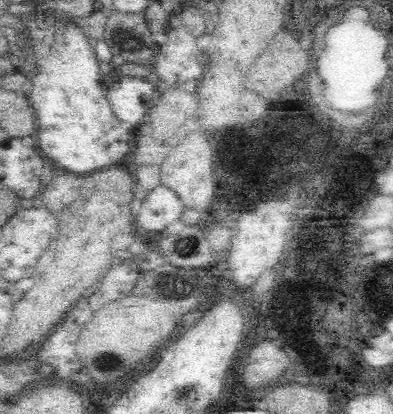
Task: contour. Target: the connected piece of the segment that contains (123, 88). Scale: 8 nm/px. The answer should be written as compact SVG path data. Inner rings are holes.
M120 76L118 82L108 90L108 100L112 104L114 114L120 120L128 120L128 122L140 122L142 116L154 106L154 86L148 82L148 79L134 76Z

